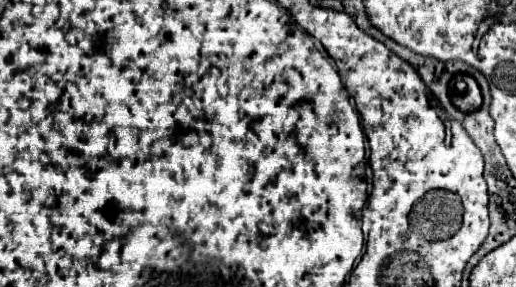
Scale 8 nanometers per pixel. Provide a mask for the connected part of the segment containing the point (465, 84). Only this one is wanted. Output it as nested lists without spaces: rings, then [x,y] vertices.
[[[462,73],[456,75],[454,87],[450,89],[450,101],[454,107],[458,107],[462,113],[472,113],[482,107],[482,93],[474,77]]]

